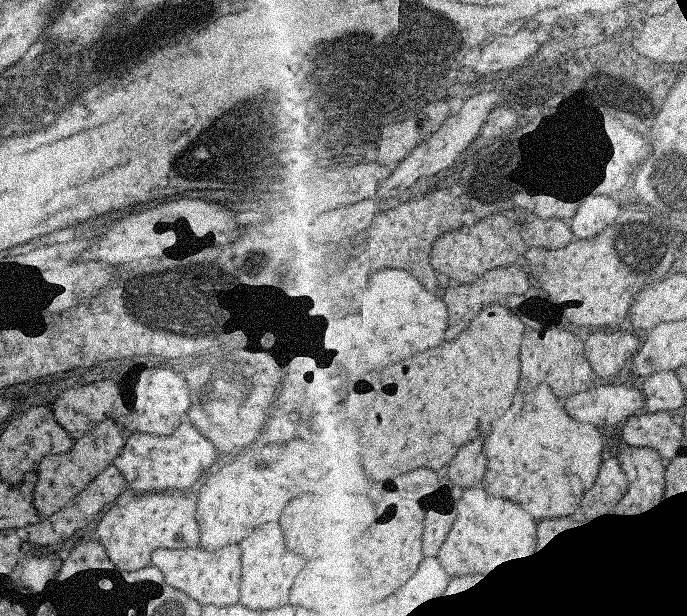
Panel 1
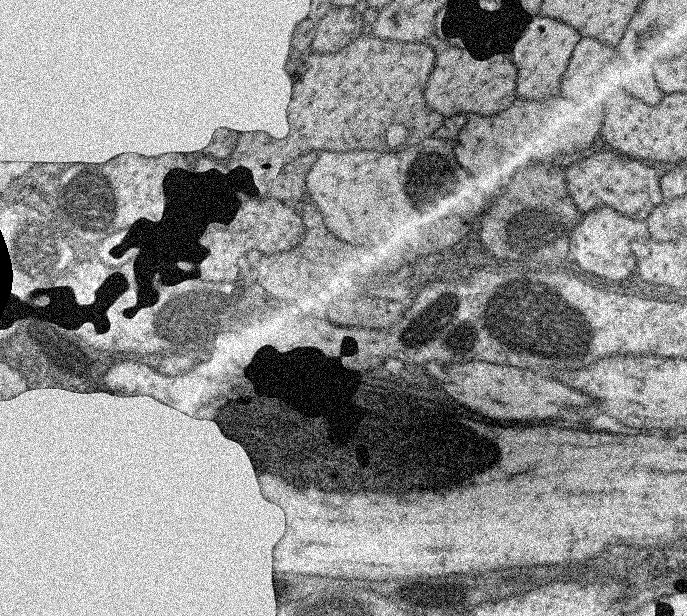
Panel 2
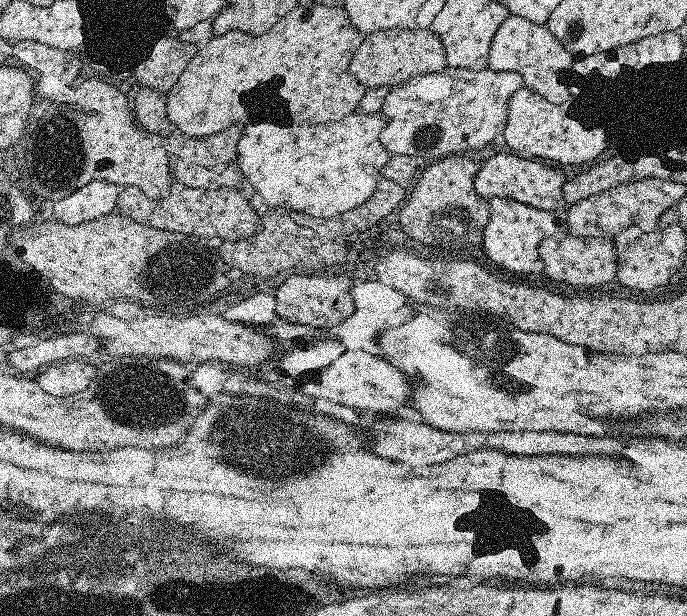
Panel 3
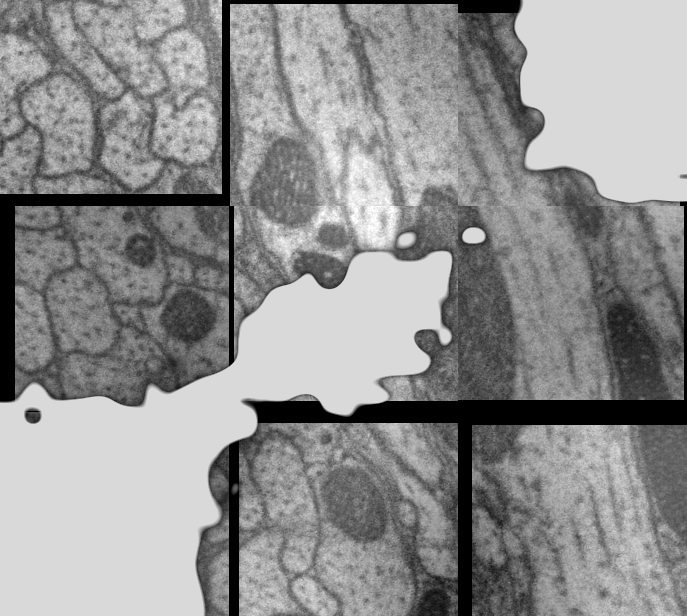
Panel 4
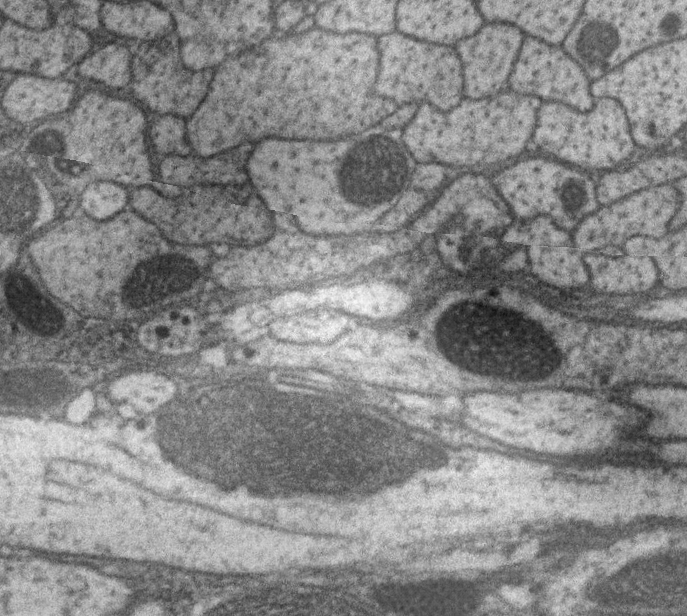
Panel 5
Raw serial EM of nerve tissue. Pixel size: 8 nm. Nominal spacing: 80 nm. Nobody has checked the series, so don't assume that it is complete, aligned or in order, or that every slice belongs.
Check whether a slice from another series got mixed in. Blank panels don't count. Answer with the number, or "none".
none

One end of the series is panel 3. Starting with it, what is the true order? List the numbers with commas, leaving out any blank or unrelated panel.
3, 4, 2, 1, 5

